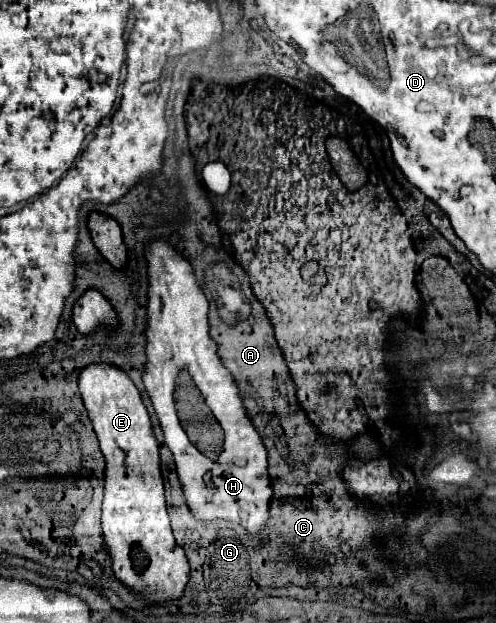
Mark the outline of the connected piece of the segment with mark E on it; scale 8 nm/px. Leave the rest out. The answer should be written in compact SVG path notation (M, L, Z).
M111 363L83 367L77 385L105 457L103 535L105 549L113 559L115 577L151 603L177 599L189 581L189 565L171 533L159 467L159 445L141 393L129 375Z

